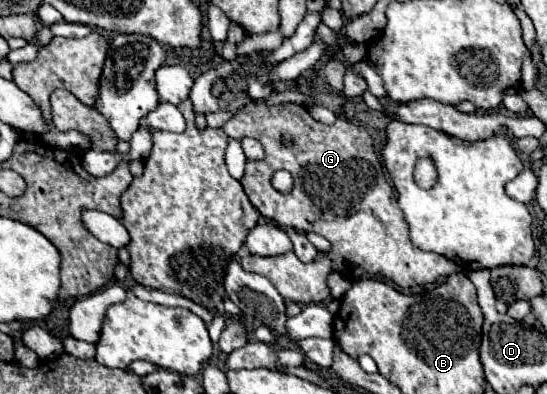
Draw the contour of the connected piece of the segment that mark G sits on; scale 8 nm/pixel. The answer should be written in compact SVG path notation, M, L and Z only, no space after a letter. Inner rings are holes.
M249 102L243 108L239 108L223 126L221 130L229 138L257 138L263 144L265 160L263 162L247 162L245 164L245 178L241 180L243 190L251 204L271 220L277 220L279 226L295 226L295 230L307 230L317 232L319 236L325 236L331 242L331 250L319 252L317 260L307 264L302 263L294 253L287 252L274 257L260 257L253 254L245 254L241 258L241 266L247 272L261 274L271 280L271 284L277 288L277 292L285 300L293 300L297 304L319 304L323 300L331 298L327 277L331 272L339 272L347 276L349 280L355 280L361 274L381 274L393 280L401 288L417 286L417 284L433 284L437 278L451 276L453 272L467 272L461 270L457 264L447 260L445 256L429 254L419 250L409 240L409 228L405 228L405 218L401 216L401 208L397 206L397 198L393 196L393 188L389 186L383 166L373 152L373 138L367 134L365 128L337 118L335 124L327 126L311 118L305 106L301 104L279 104L279 106L267 106L261 102ZM281 138L291 138L293 144L283 146ZM275 170L289 170L295 178L295 190L293 194L285 196L273 190L271 176Z

